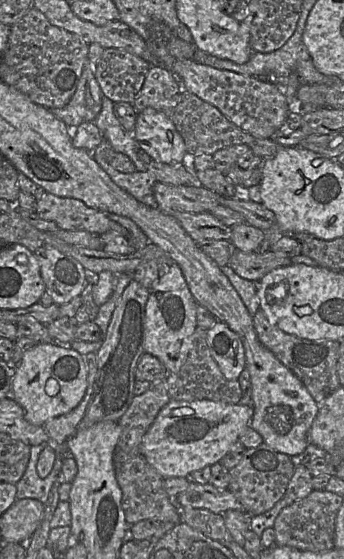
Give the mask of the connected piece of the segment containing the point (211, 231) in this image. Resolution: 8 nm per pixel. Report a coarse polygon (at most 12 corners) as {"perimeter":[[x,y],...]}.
{"perimeter":[[210,212],[173,215],[196,242],[230,240],[232,228]]}

